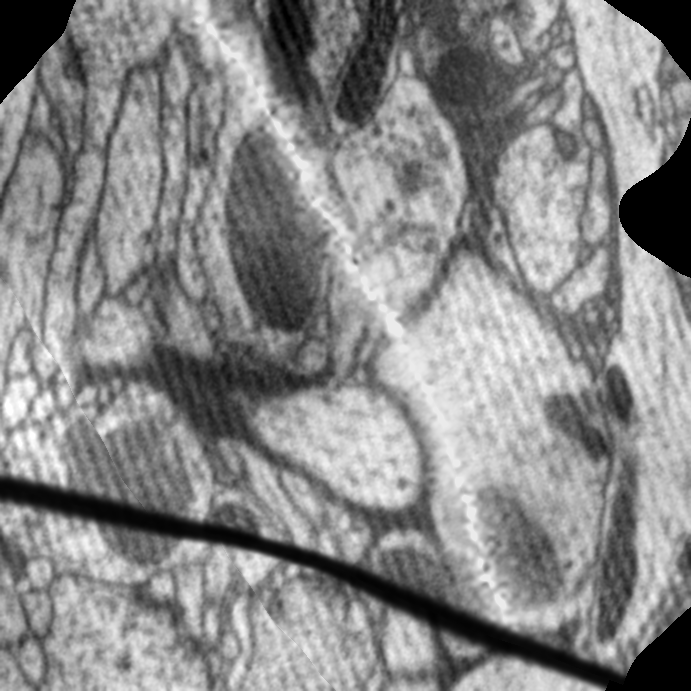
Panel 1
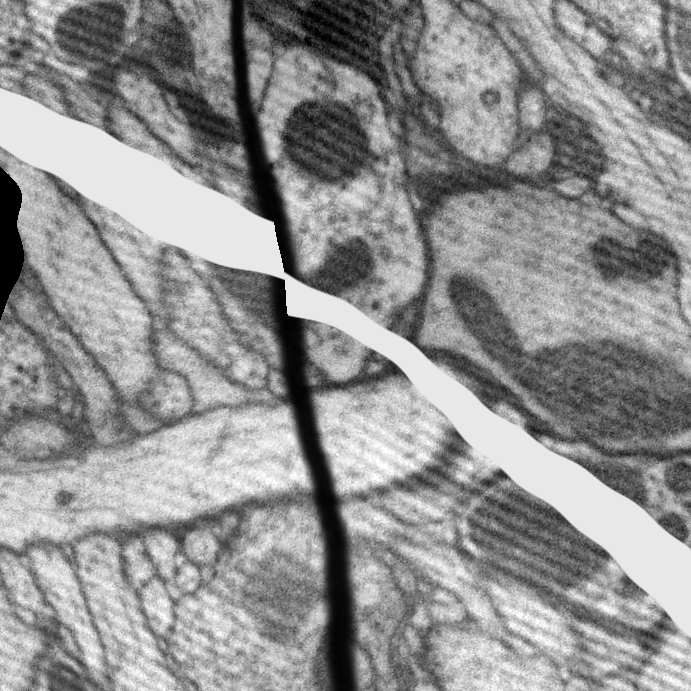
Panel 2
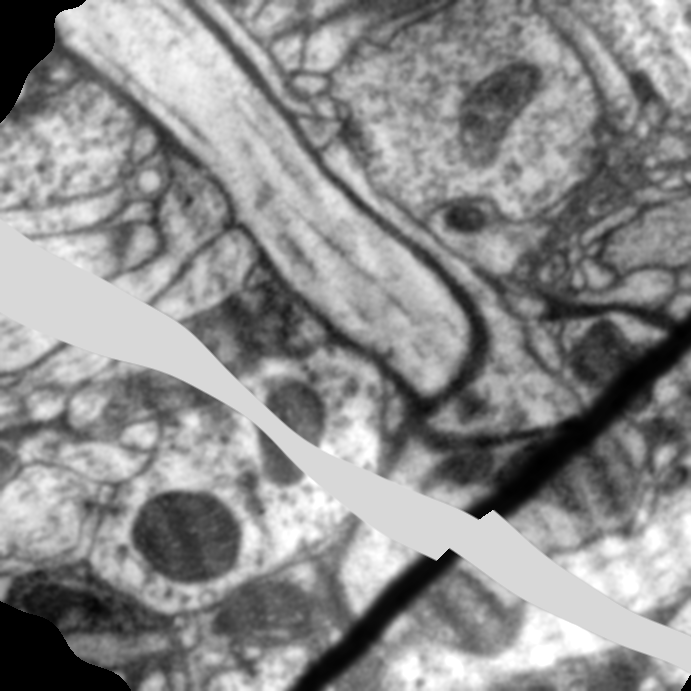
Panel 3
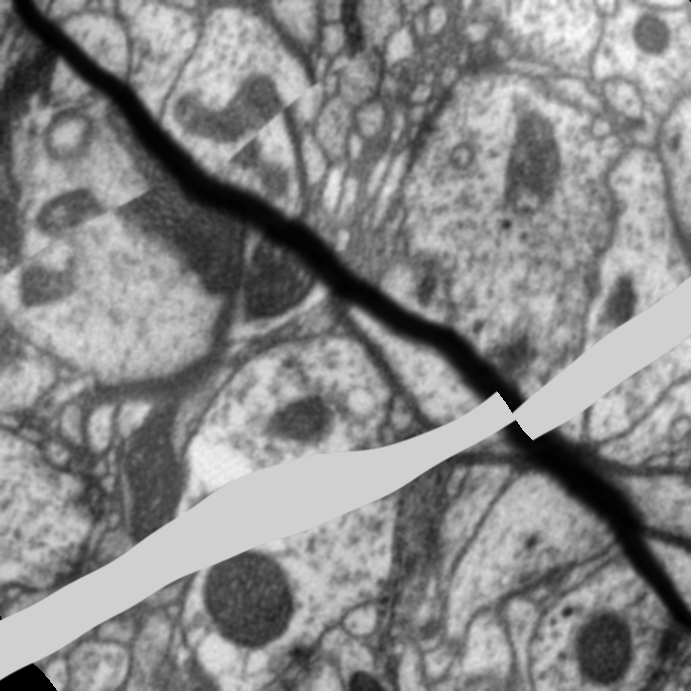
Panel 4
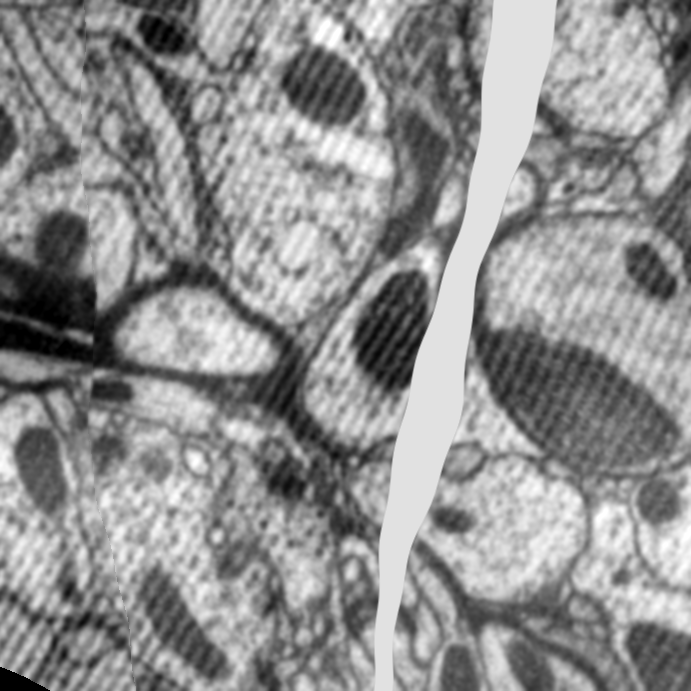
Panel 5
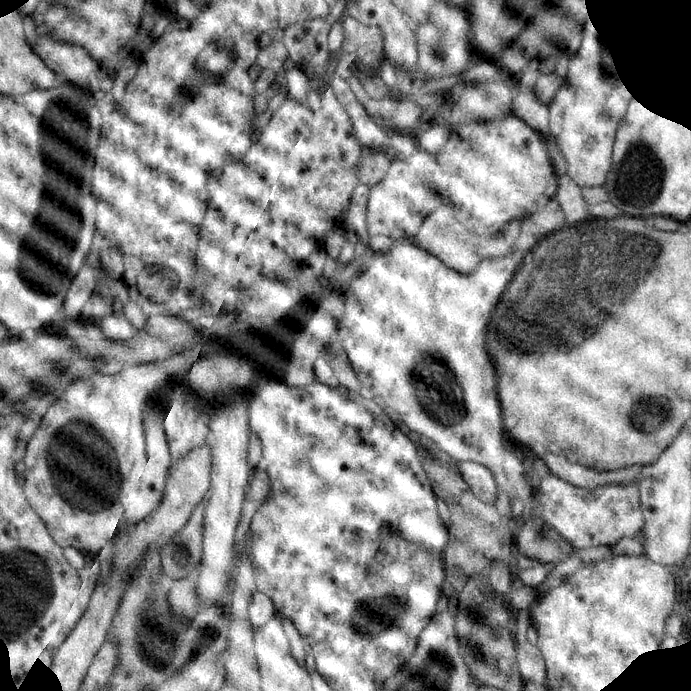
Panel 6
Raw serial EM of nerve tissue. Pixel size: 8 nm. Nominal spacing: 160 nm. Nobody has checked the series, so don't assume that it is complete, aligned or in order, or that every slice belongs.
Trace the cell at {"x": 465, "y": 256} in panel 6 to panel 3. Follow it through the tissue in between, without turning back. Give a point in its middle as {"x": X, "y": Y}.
{"x": 545, "y": 347}

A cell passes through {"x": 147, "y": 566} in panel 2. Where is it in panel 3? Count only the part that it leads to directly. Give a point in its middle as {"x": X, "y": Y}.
{"x": 285, "y": 52}

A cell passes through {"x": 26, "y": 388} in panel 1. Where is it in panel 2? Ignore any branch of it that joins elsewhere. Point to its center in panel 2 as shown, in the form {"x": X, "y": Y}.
{"x": 158, "y": 610}

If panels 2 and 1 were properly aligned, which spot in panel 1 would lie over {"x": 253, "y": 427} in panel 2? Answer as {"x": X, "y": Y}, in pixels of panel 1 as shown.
{"x": 170, "y": 333}

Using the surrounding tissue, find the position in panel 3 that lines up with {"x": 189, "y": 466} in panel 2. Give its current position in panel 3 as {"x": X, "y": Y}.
{"x": 252, "y": 164}

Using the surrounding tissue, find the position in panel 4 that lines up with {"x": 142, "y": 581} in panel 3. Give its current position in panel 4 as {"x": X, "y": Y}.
{"x": 216, "y": 659}

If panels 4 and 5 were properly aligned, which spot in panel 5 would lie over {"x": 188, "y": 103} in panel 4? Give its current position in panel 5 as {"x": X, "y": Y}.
{"x": 562, "y": 511}

